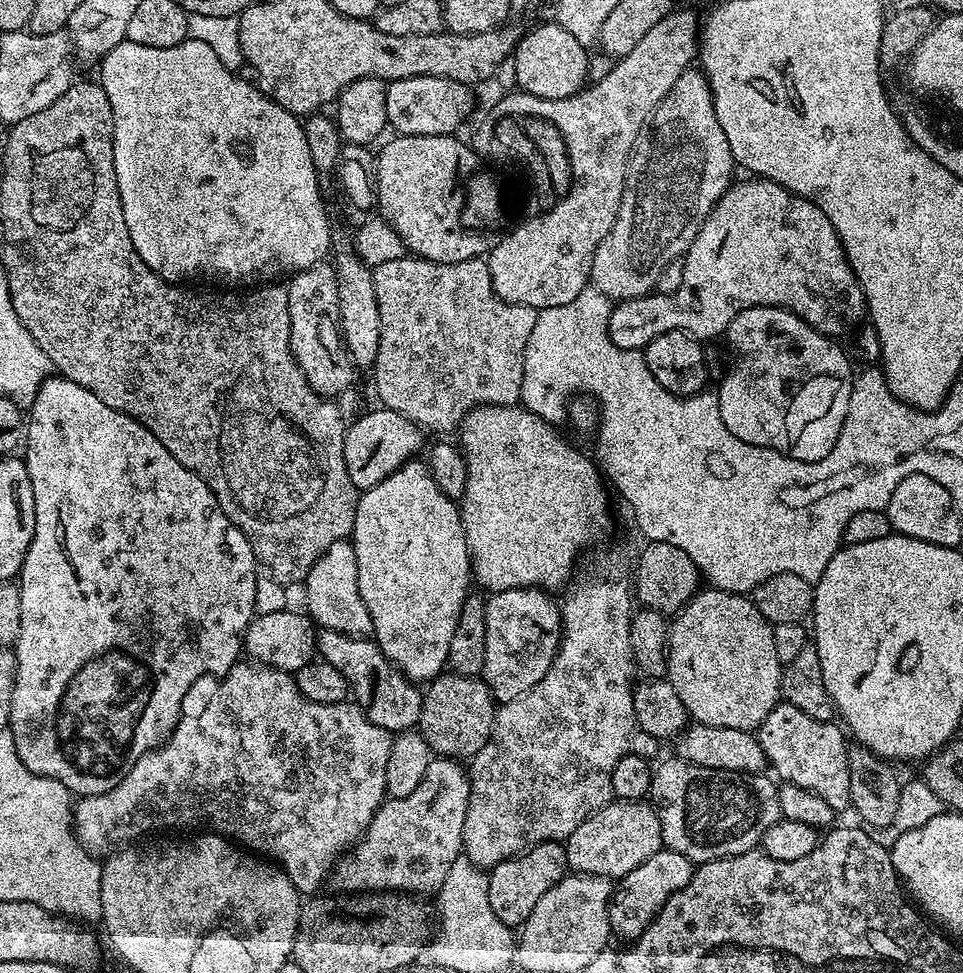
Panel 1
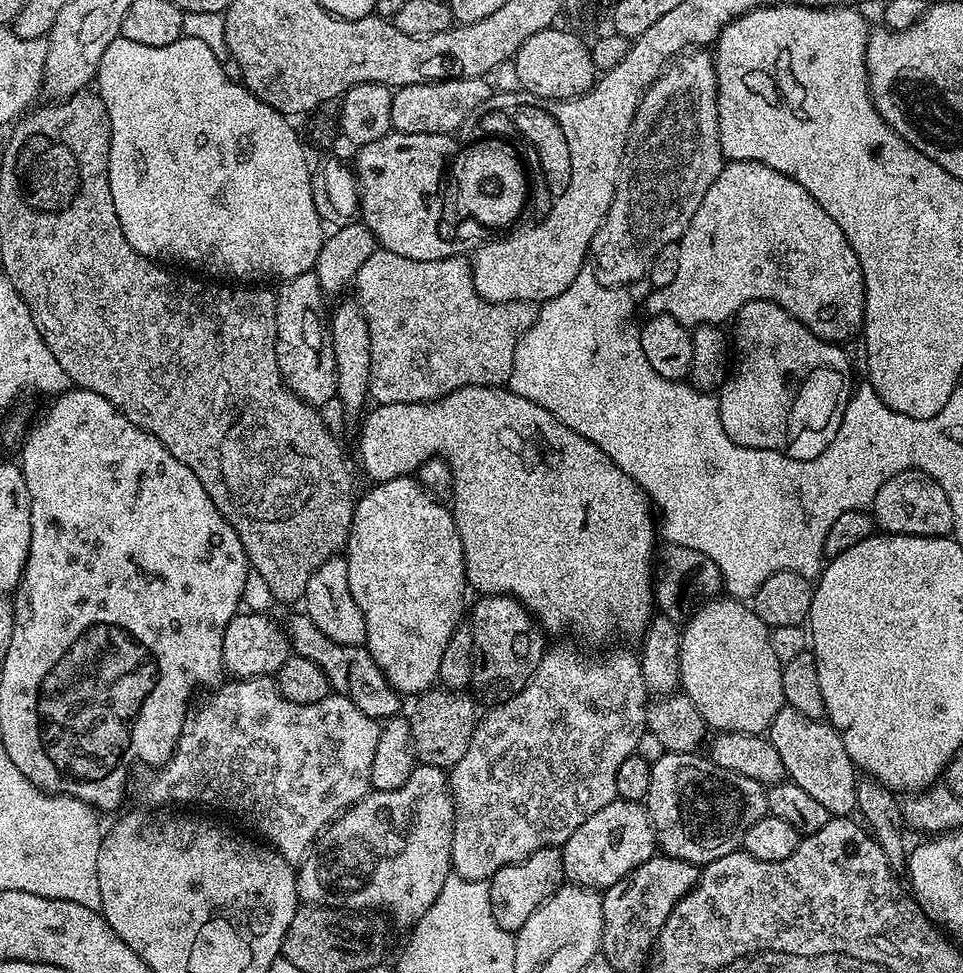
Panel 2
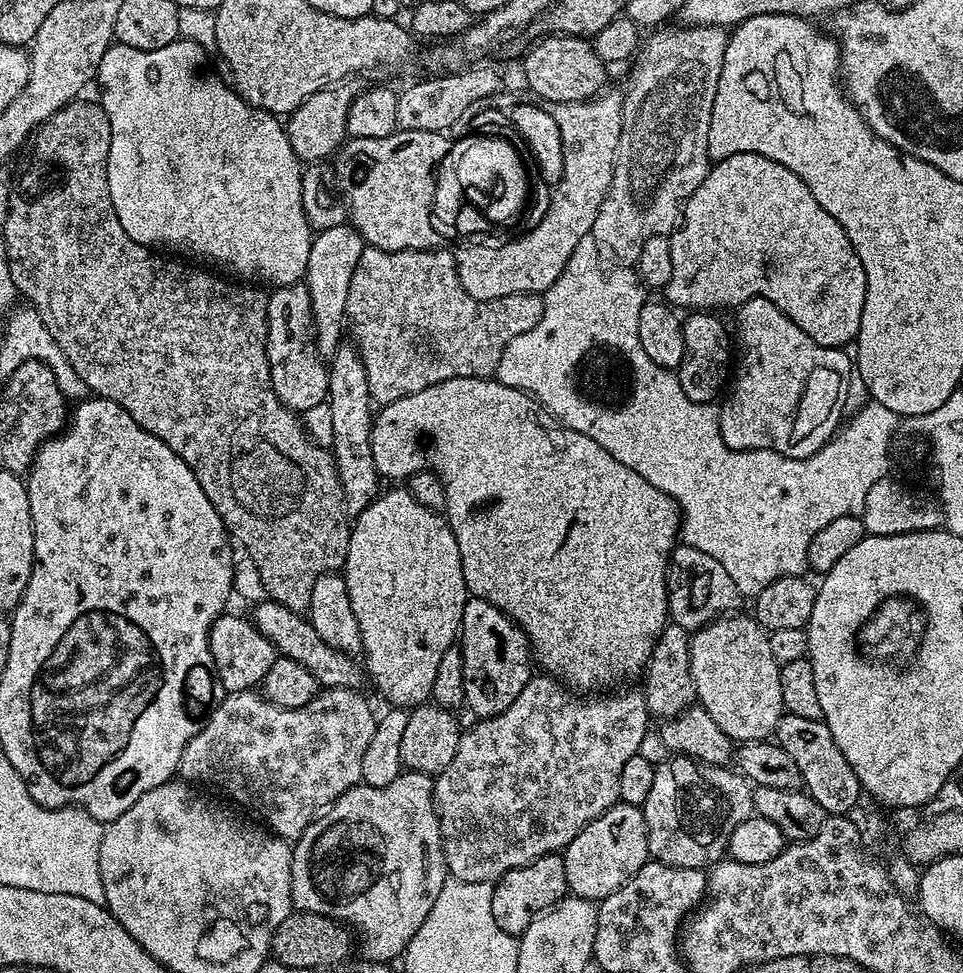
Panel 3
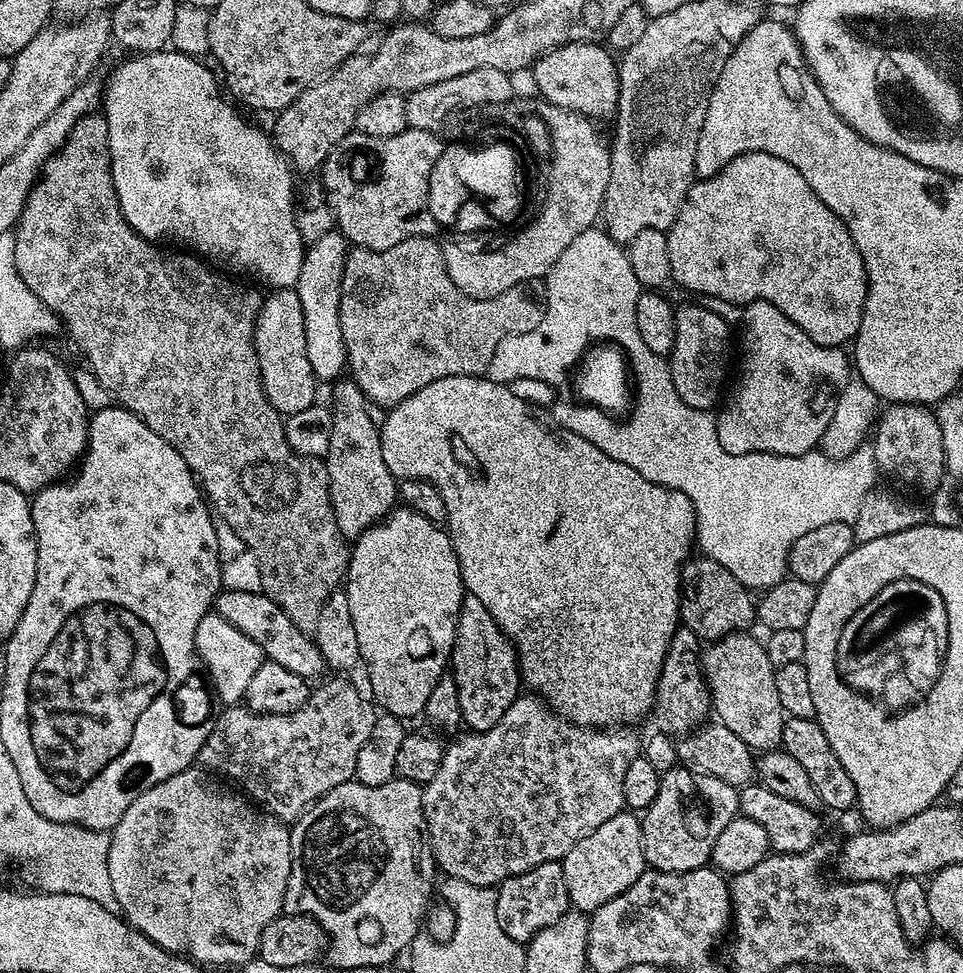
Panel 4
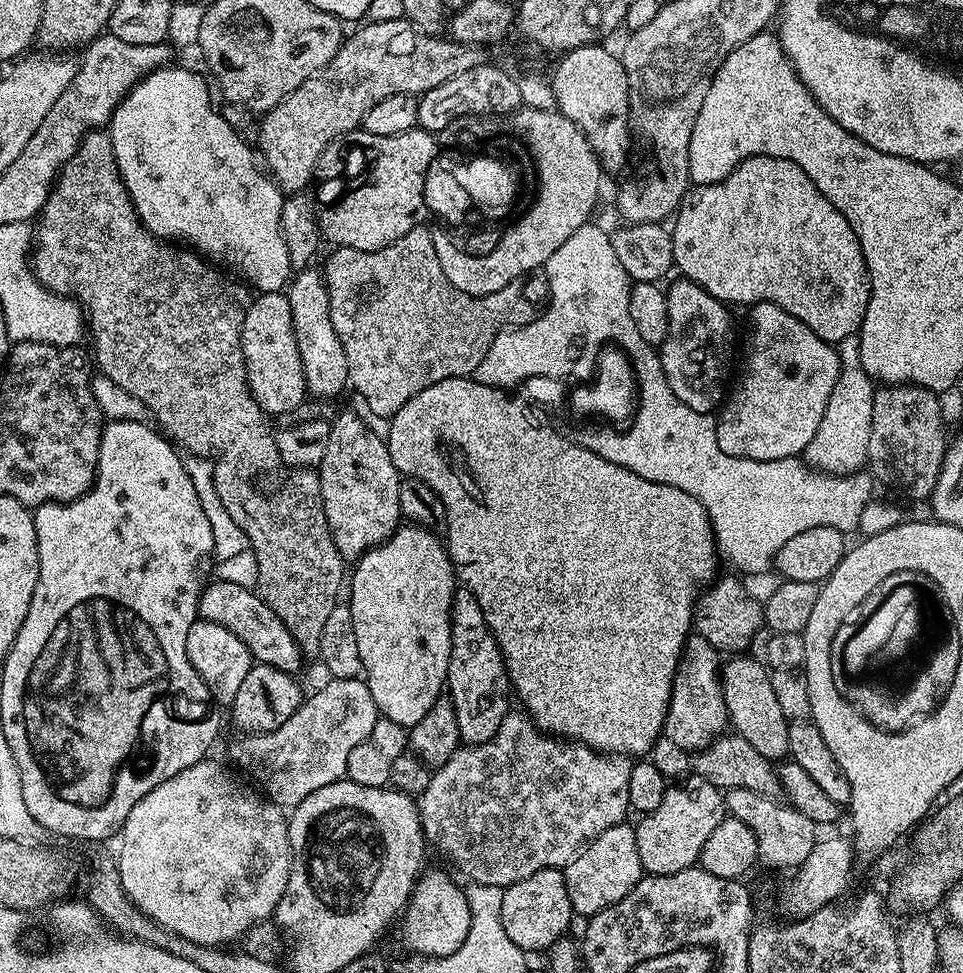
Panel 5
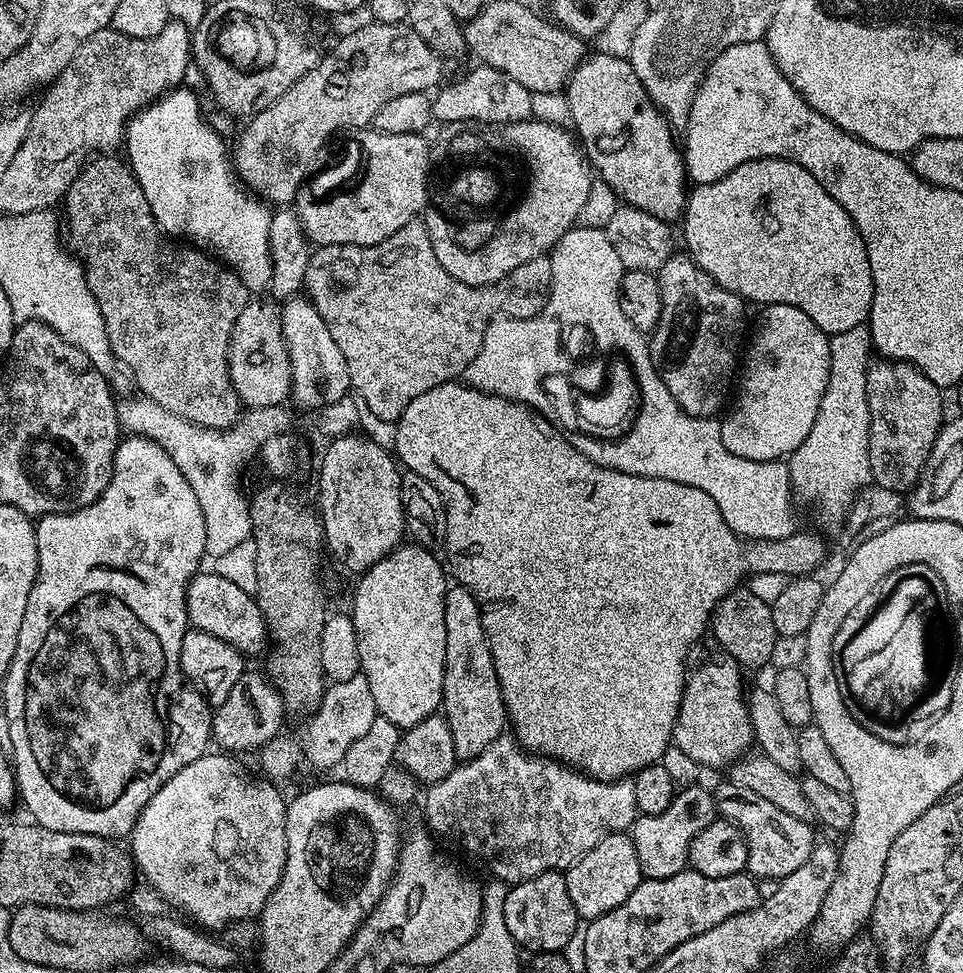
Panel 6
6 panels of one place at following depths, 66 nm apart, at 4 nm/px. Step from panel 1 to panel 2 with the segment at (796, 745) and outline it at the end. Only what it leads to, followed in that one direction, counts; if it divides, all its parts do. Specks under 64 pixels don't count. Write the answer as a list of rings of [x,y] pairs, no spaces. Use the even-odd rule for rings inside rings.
[[[785,706],[778,714],[774,714],[774,722],[770,722],[766,738],[774,750],[778,750],[782,766],[786,766],[788,771],[787,779],[802,786],[806,794],[826,806],[829,817],[851,817],[856,812],[858,769],[850,754],[846,754],[846,746],[842,746],[842,738],[831,724],[806,718],[806,714],[798,714],[798,710]]]

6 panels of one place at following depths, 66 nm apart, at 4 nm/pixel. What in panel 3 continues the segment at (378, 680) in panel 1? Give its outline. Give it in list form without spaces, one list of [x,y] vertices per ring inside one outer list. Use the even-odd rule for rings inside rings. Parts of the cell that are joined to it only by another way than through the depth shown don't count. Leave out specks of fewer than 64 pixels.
[[[266,599],[261,604],[255,605],[251,609],[250,619],[255,624],[257,630],[264,635],[274,645],[279,655],[286,658],[294,658],[294,662],[302,662],[302,666],[306,666],[306,670],[310,670],[310,674],[314,674],[314,678],[320,684],[321,689],[325,688],[350,688],[359,689],[360,672],[362,676],[362,668],[359,663],[356,664],[351,655],[347,652],[335,652],[330,646],[326,646],[326,642],[322,642],[322,637],[318,634],[318,630],[314,630],[312,621],[305,618],[301,613],[290,610],[286,606],[282,606],[276,600]]]

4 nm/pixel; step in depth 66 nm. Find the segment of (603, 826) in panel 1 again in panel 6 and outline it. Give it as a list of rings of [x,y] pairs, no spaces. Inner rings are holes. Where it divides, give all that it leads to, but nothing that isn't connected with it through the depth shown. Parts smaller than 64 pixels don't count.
[[[611,832],[606,838],[602,838],[602,842],[598,842],[598,846],[594,846],[594,850],[587,852],[581,860],[575,860],[564,872],[570,902],[574,902],[576,915],[584,922],[597,920],[602,914],[610,914],[610,910],[622,906],[622,902],[626,902],[626,898],[630,898],[630,894],[634,894],[641,879],[638,850],[634,850],[634,842],[628,832]]]

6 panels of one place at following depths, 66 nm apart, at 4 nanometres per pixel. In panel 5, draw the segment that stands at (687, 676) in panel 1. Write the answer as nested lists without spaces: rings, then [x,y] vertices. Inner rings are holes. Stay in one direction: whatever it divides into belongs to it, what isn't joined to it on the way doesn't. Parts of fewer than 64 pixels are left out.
[[[748,654],[733,655],[729,659],[732,661],[729,664],[727,661],[722,668],[724,697],[730,724],[735,735],[746,738],[746,742],[750,742],[750,746],[754,746],[758,754],[773,762],[780,762],[789,755],[790,721],[778,707],[769,669],[759,659],[751,660],[750,657]]]

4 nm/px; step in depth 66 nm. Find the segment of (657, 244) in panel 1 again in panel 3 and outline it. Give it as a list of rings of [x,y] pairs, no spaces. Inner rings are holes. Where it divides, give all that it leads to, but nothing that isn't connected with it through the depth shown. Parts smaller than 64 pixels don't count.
[[[698,24],[695,26],[679,26],[672,28],[669,32],[665,30],[656,30],[651,33],[652,36],[643,41],[642,47],[631,65],[632,77],[628,80],[628,92],[623,93],[624,97],[624,129],[620,135],[620,149],[616,155],[616,169],[610,182],[610,190],[600,207],[598,218],[594,222],[591,235],[595,236],[596,243],[603,246],[609,253],[613,252],[620,262],[635,262],[642,254],[642,248],[645,242],[655,236],[668,236],[680,227],[680,221],[684,218],[684,204],[702,186],[710,167],[708,159],[708,139],[710,138],[710,118],[714,114],[714,98],[718,90],[718,82],[722,74],[722,62],[726,54],[729,33],[723,27],[714,24]]]

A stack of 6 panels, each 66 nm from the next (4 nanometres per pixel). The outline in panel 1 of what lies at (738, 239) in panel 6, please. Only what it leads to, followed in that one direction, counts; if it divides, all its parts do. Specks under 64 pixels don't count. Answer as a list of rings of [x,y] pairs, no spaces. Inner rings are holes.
[[[763,178],[737,179],[702,222],[694,242],[684,253],[682,286],[674,294],[653,291],[647,296],[619,301],[608,323],[608,337],[622,350],[642,350],[658,334],[684,332],[701,342],[723,337],[728,324],[747,308],[784,308],[823,336],[840,338],[866,316],[864,291],[844,253],[842,242],[830,226],[830,218],[806,198]]]

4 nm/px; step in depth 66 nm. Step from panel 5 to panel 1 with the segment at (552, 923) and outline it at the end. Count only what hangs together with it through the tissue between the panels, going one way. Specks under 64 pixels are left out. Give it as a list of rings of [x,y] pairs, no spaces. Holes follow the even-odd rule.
[[[554,840],[542,842],[518,856],[511,856],[488,872],[490,910],[498,914],[503,924],[523,926],[526,918],[530,918],[530,914],[534,911],[534,906],[538,906],[542,894],[546,894],[546,890],[550,890],[550,886],[557,884],[568,871],[564,844]]]

